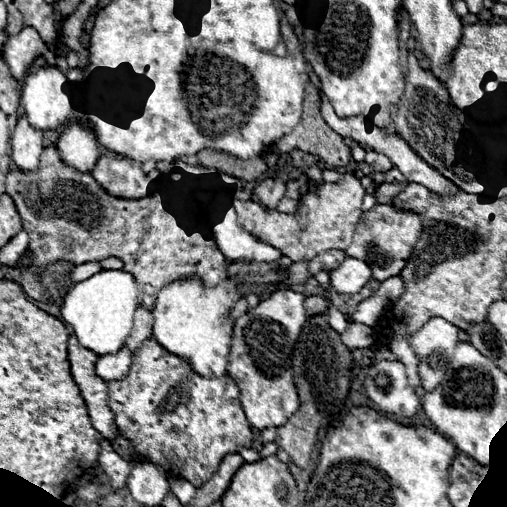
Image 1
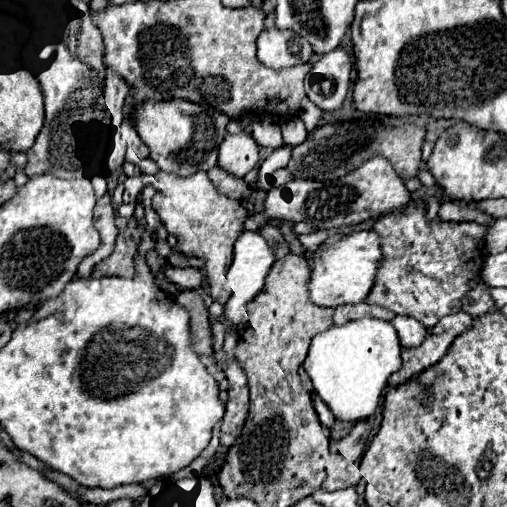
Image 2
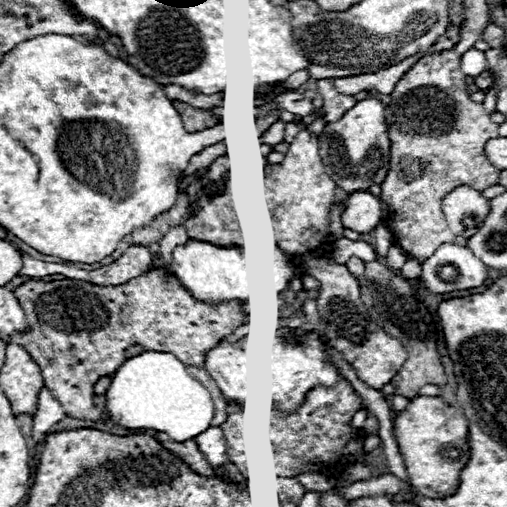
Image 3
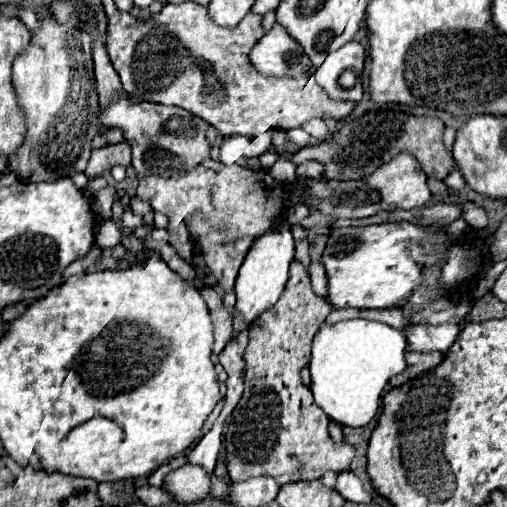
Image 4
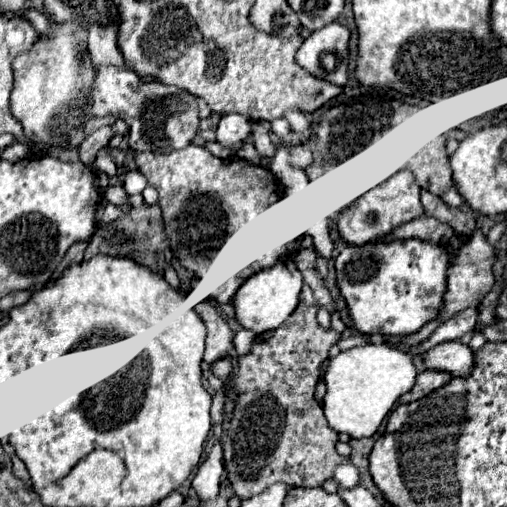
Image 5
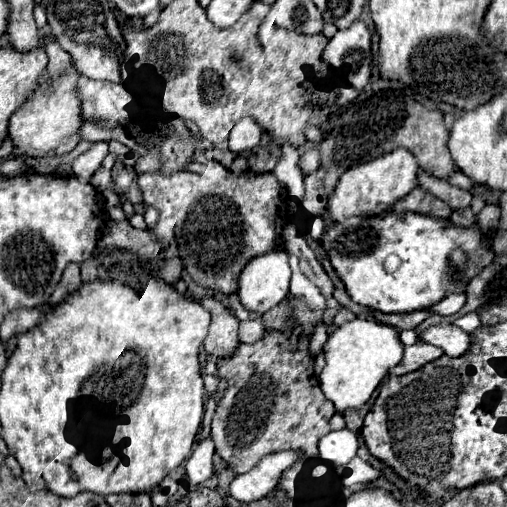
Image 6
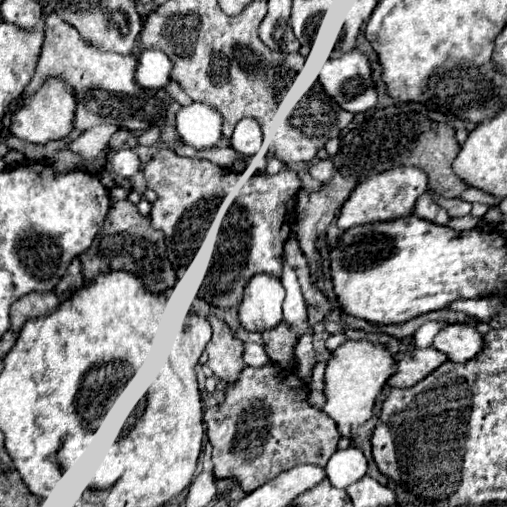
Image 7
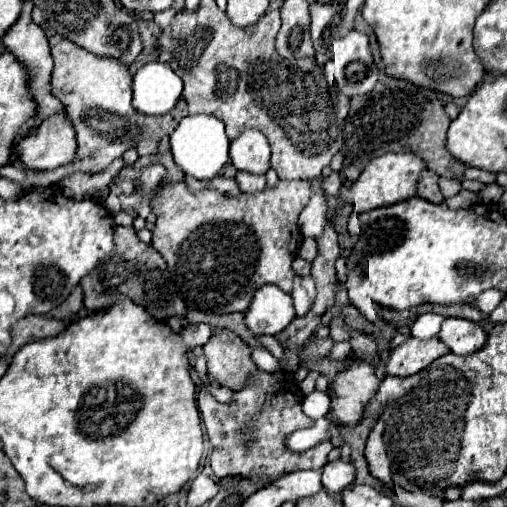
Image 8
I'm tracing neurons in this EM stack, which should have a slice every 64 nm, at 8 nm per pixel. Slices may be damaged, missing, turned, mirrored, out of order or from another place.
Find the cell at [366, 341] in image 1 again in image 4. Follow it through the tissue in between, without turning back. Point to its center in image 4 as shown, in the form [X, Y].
[316, 128]

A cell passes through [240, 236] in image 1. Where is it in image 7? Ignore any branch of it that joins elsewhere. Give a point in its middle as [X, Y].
[263, 308]

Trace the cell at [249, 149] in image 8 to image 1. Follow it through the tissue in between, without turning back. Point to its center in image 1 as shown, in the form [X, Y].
[351, 275]

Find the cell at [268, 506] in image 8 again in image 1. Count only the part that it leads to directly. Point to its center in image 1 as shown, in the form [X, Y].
[26, 144]

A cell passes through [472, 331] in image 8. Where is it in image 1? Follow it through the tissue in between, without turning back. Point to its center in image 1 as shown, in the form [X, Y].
[108, 369]

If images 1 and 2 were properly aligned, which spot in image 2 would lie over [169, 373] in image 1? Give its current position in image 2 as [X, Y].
[388, 278]

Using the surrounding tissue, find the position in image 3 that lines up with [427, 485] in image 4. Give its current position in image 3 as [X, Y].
[67, 499]

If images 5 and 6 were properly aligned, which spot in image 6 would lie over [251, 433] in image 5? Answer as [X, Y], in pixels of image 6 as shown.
[245, 412]

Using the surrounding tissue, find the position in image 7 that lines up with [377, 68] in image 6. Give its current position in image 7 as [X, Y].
[376, 93]

